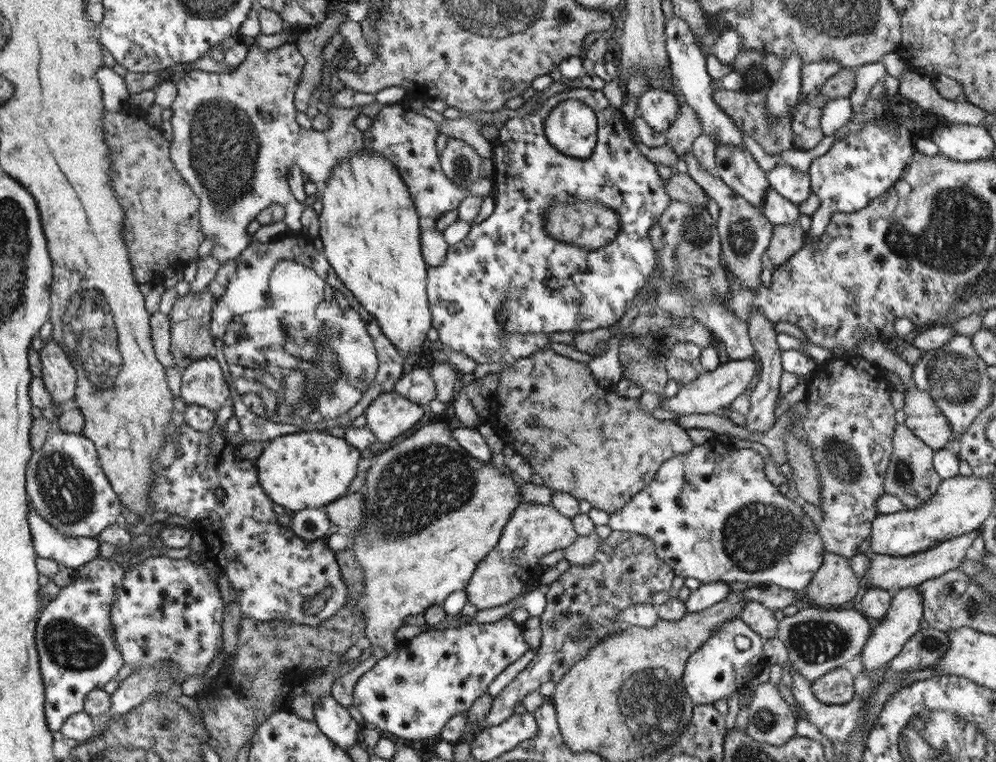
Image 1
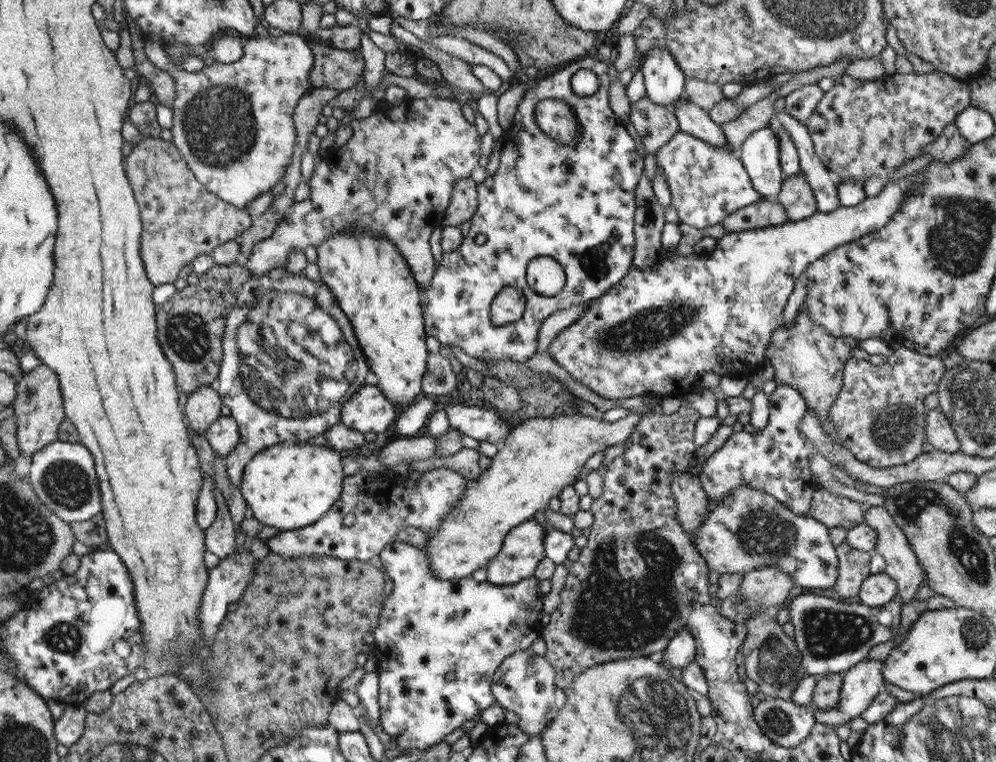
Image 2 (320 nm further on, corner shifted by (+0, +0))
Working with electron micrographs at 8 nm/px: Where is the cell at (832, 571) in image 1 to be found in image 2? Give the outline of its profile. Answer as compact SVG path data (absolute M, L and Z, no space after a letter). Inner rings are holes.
M843 542L835 548L839 558L839 573L833 589L846 598L859 594L864 579L871 574L871 553Z

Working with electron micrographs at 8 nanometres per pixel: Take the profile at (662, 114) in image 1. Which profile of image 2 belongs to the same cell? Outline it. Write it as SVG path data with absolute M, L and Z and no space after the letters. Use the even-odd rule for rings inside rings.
M654 47L641 64L648 98L656 104L674 104L685 92L686 76L666 47Z

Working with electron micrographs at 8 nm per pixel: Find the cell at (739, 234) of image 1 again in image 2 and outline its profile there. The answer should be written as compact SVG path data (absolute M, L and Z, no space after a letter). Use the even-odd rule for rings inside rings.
M648 95L631 104L631 122L644 145L644 155L655 154L676 131L680 131L674 113L652 102Z

